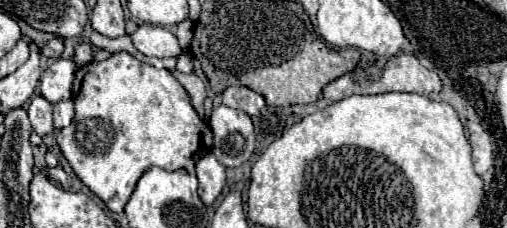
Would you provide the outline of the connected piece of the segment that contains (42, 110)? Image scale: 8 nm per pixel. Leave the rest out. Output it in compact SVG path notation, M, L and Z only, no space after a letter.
M35 96L31 100L29 108L27 108L31 126L33 126L33 132L37 132L39 136L45 136L45 134L51 134L53 132L51 110L53 110L53 104L47 102L43 96Z

